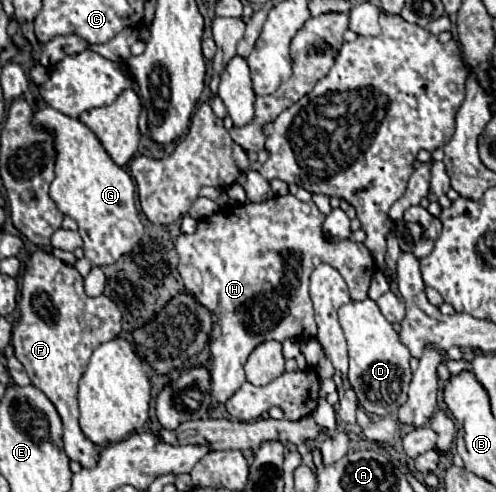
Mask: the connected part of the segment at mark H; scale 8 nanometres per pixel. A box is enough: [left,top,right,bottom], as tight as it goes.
[176,195,376,405]

